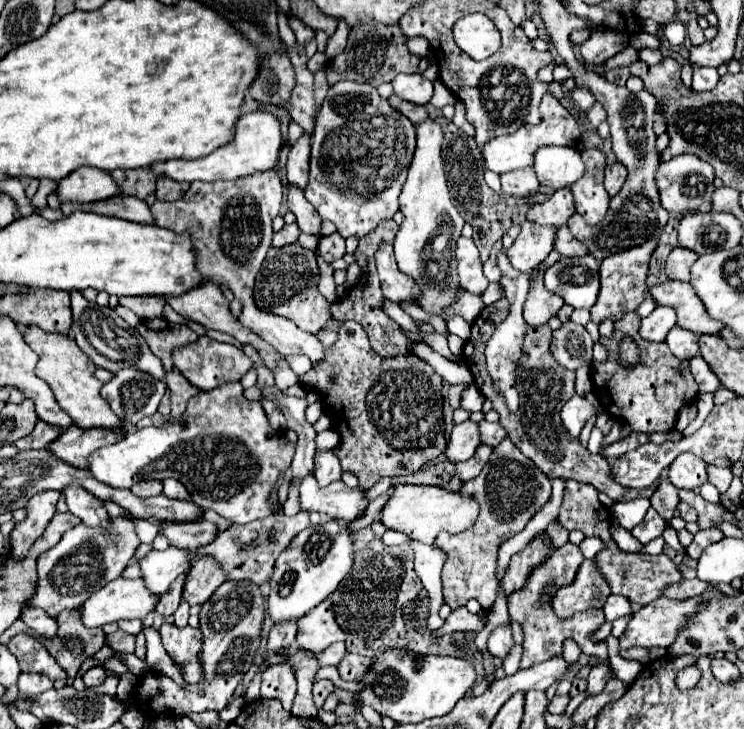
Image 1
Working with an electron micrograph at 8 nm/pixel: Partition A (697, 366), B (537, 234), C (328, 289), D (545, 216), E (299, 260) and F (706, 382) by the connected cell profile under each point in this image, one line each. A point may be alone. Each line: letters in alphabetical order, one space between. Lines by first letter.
A F
B
C
D
E

